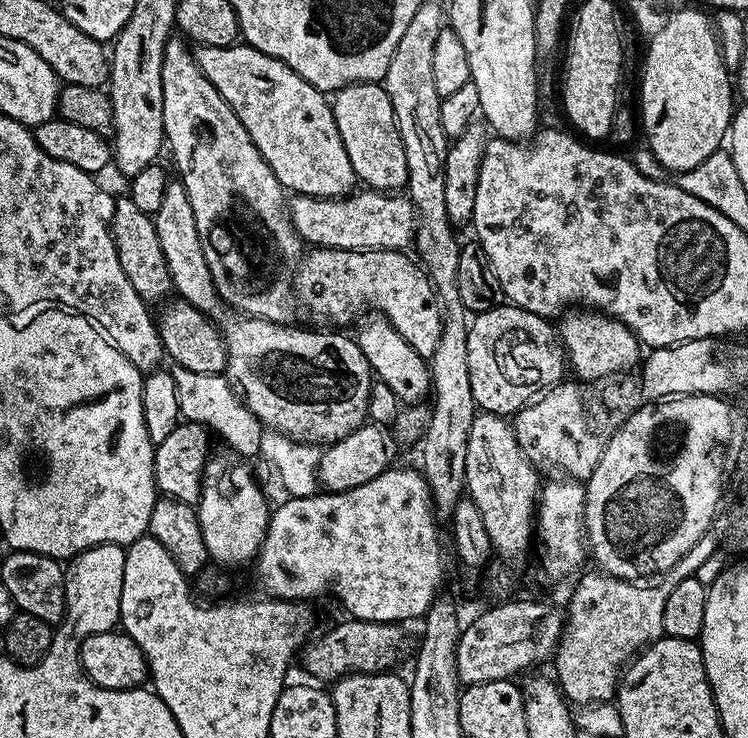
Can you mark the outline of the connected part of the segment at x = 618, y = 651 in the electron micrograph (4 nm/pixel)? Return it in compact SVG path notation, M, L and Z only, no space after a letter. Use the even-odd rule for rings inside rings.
M710 530L698 538L698 542L694 542L690 551L682 554L674 566L663 569L661 576L664 577L657 584L623 580L599 570L585 571L579 577L581 580L577 582L566 605L564 631L554 655L554 679L573 705L602 704L615 697L621 675L629 661L664 635L662 614L666 610L666 598L670 598L670 590L674 590L678 582L699 574L702 566L706 566L706 562L717 555L716 547L719 544L715 531Z

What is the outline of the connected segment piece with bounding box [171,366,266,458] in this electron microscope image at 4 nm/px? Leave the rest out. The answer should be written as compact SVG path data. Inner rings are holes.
M173 367L171 373L177 391L178 410L185 421L203 424L225 440L227 447L237 452L241 458L260 456L265 425L244 405L243 399L234 391L227 379L220 374L194 374L194 370Z

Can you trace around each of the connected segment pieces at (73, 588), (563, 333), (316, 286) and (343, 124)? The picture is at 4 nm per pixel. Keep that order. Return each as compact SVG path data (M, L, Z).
M95 544L67 561L64 568L64 618L62 628L68 632L110 632L120 624L122 578L126 574L126 551L118 544Z
M576 310L565 315L560 322L558 331L564 342L567 363L571 371L573 368L581 376L577 376L581 381L600 380L599 382L604 382L617 374L624 374L635 369L641 363L642 345L636 339L635 334L623 322L604 315L603 311Z
M317 248L295 269L296 296L308 307L316 320L329 320L329 325L344 326L368 307L379 313L425 358L430 358L442 338L444 309L436 286L423 267L411 255L397 250L347 252L341 248Z
M373 81L350 84L335 93L332 105L339 136L346 146L357 179L373 191L396 192L403 189L409 176L405 143L398 130L394 106L383 85Z

